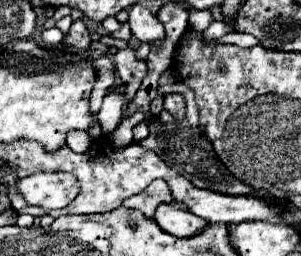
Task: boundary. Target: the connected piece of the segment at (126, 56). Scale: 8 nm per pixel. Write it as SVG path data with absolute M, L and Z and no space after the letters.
M129 47L121 49L121 53L115 53L113 61L115 61L119 77L125 79L125 85L127 85L125 95L129 99L133 99L137 89L139 89L139 85L141 85L141 81L143 81L143 77L147 75L147 63L145 61L137 61L135 59L135 51L129 49Z

